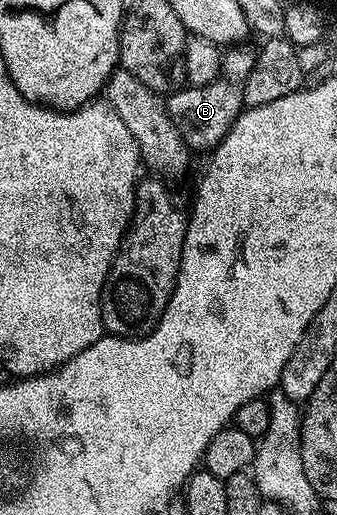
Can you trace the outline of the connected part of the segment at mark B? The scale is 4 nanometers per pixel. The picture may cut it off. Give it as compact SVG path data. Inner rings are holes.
M231 46L223 54L222 69L208 85L187 86L169 96L168 107L172 112L173 120L181 128L182 138L187 146L195 152L197 150L209 152L217 147L244 110L244 81L248 81L248 73L252 73L256 54L253 46L251 48L246 46Z

